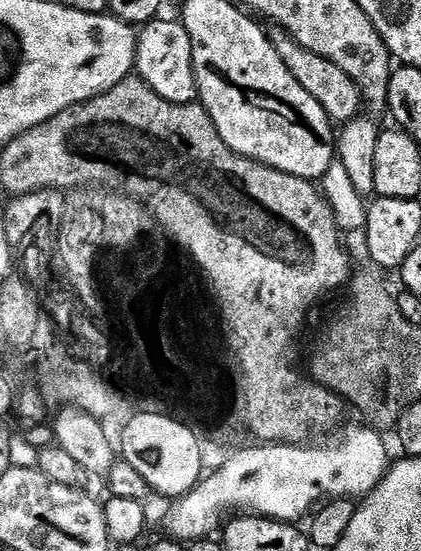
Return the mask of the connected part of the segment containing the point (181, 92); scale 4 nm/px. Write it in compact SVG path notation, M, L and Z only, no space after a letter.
M155 18L143 25L135 41L135 73L157 96L174 104L191 104L197 99L194 70L191 66L191 39L185 27L174 20Z

